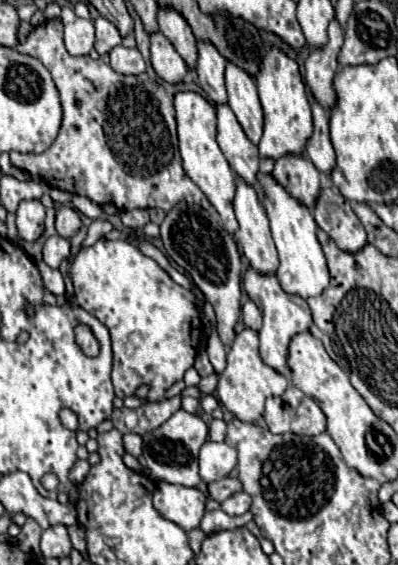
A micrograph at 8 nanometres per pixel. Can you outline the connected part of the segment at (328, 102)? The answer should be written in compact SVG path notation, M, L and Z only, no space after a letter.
M337 19L329 23L329 41L323 47L311 47L309 57L305 61L305 81L311 87L313 97L323 107L333 107L337 97L333 89L333 77L339 67L337 55L343 45L343 29Z

